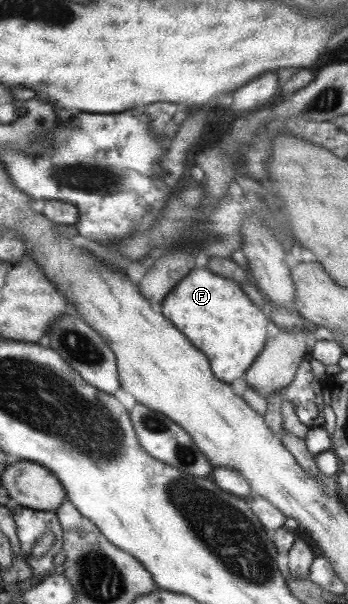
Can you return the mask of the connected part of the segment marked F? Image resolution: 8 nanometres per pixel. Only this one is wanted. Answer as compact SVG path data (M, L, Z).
M193 269L189 271L187 277L183 277L163 299L160 305L163 317L166 317L177 327L199 351L205 353L209 361L211 373L223 383L229 384L235 379L244 375L244 371L254 362L263 351L263 344L270 334L270 324L267 314L263 313L251 300L246 296L238 283L233 280L213 275L207 269Z

